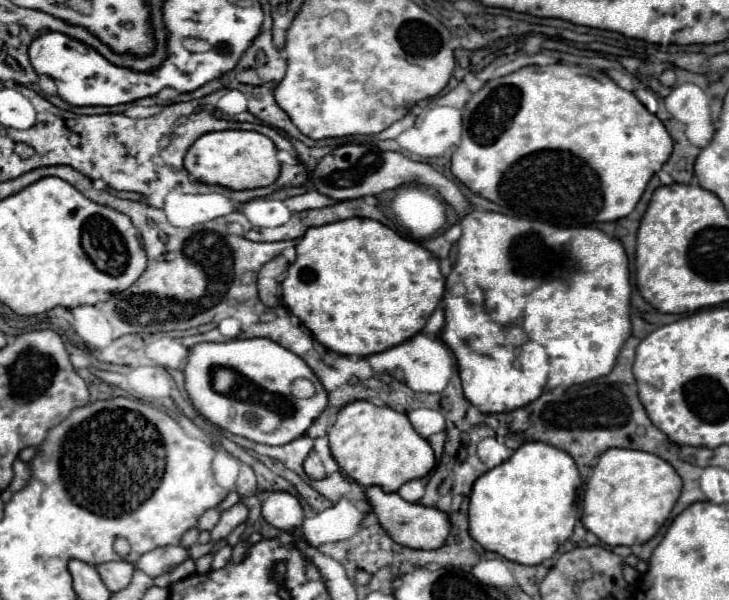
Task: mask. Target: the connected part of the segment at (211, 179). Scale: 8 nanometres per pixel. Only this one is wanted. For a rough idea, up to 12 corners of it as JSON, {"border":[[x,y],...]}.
{"border":[[255,131],[201,135],[185,169],[233,191],[271,185],[277,147]]}

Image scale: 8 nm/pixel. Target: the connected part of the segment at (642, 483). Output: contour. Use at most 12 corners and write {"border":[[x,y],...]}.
{"border":[[609,449],[581,521],[605,545],[647,543],[681,477],[661,457]]}

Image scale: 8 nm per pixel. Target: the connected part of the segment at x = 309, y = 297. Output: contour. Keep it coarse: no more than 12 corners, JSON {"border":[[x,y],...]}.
{"border":[[379,221],[309,227],[281,289],[323,347],[411,339],[437,257]]}

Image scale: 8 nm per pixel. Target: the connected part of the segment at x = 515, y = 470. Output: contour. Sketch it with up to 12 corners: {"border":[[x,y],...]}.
{"border":[[523,443],[481,475],[469,535],[539,565],[575,525],[575,461]]}

